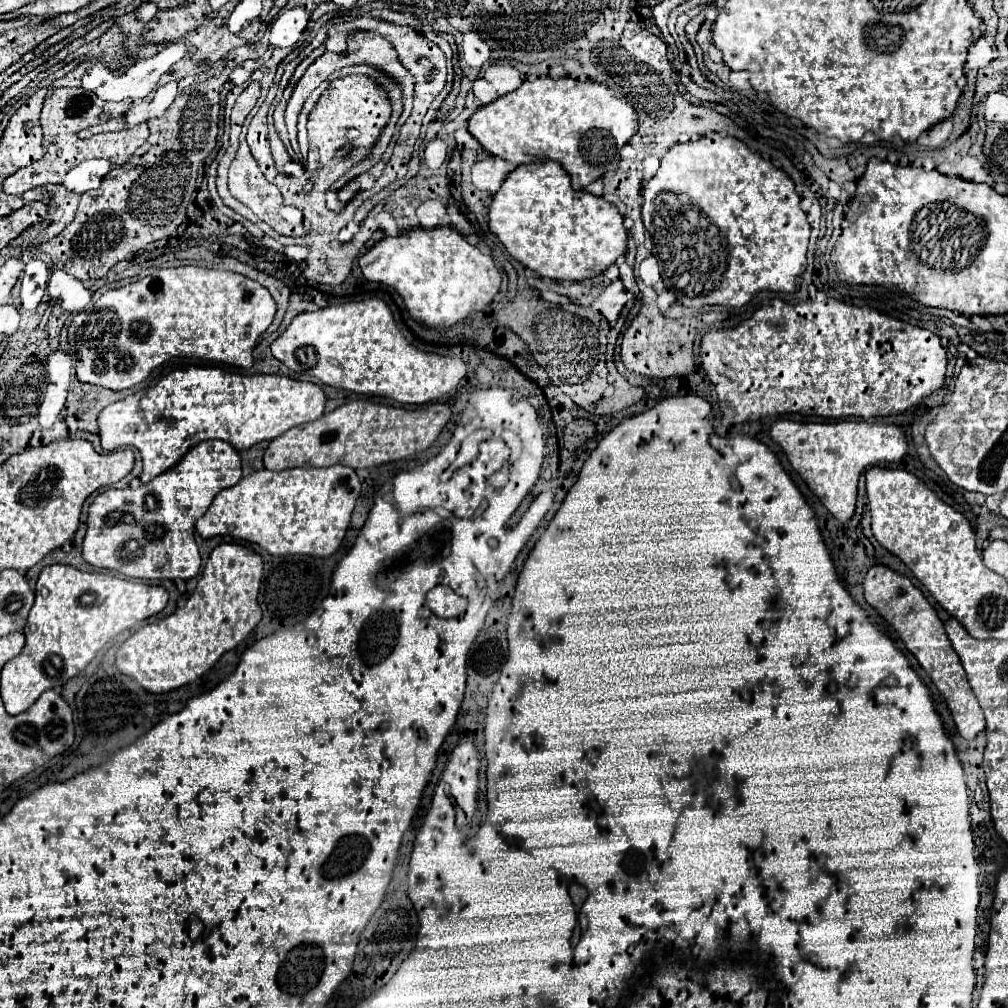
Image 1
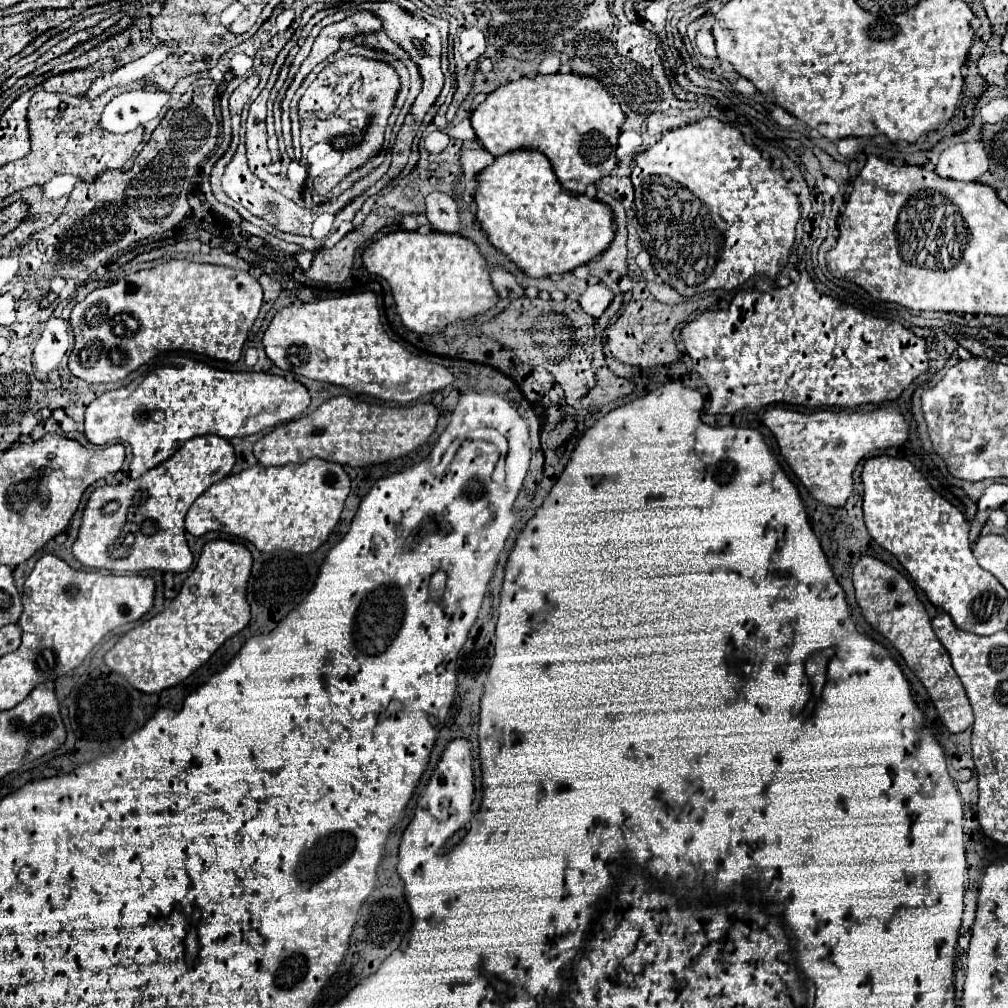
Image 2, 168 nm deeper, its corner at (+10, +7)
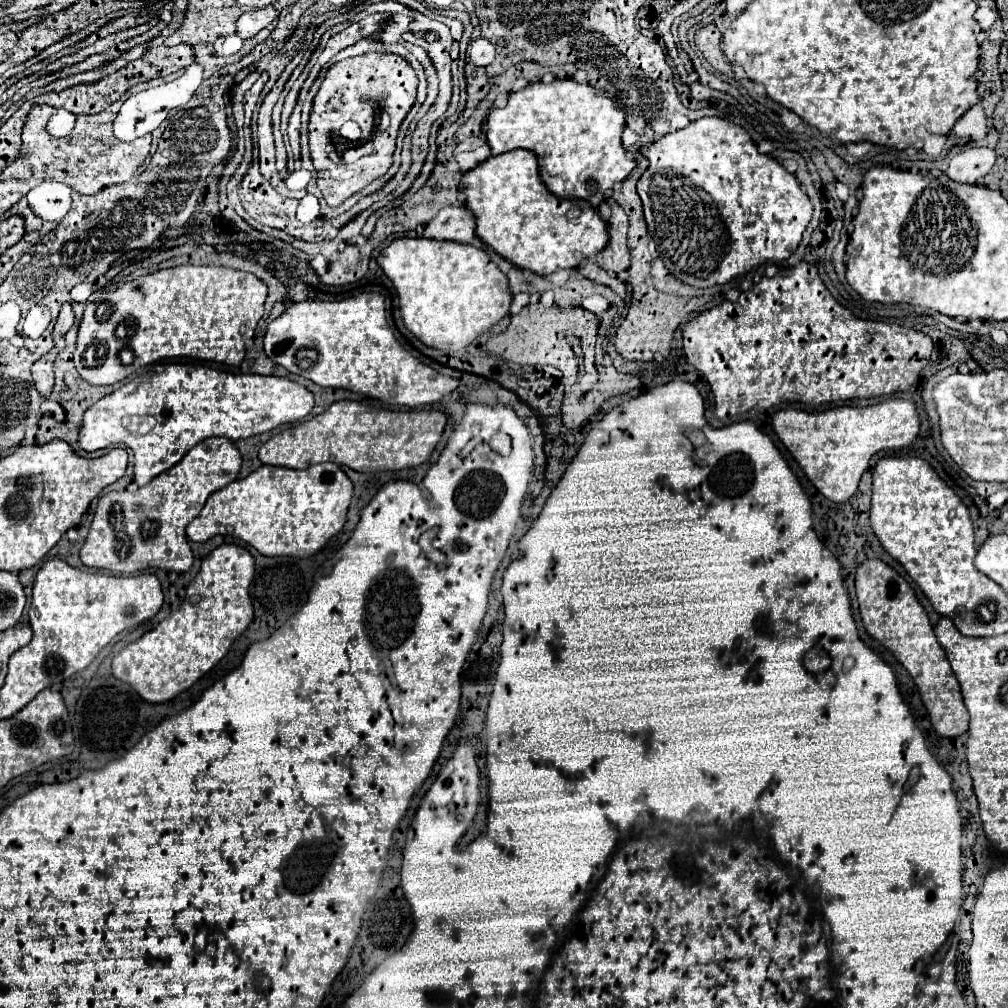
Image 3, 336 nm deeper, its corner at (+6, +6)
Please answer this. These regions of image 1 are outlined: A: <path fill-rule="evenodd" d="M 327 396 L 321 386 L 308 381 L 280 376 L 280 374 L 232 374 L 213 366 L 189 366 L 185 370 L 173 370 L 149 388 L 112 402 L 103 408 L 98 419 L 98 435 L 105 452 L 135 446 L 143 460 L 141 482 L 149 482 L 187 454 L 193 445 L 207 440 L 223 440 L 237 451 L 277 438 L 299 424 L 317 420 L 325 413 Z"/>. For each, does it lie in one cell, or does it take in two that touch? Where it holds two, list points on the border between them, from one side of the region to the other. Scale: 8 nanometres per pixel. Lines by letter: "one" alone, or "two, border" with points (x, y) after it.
A: one

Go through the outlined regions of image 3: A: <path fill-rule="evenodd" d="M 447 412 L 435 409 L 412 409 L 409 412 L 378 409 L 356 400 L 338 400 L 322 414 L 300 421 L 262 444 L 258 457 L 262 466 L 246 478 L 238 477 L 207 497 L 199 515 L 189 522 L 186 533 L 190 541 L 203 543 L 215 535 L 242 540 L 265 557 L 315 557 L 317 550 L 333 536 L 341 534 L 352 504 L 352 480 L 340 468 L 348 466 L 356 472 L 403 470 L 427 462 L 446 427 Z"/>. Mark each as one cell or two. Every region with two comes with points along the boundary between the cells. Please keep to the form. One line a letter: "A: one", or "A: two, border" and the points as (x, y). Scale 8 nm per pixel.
A: two, border (262, 465), (305, 468), (309, 465), (325, 461), (333, 461), (339, 465)

